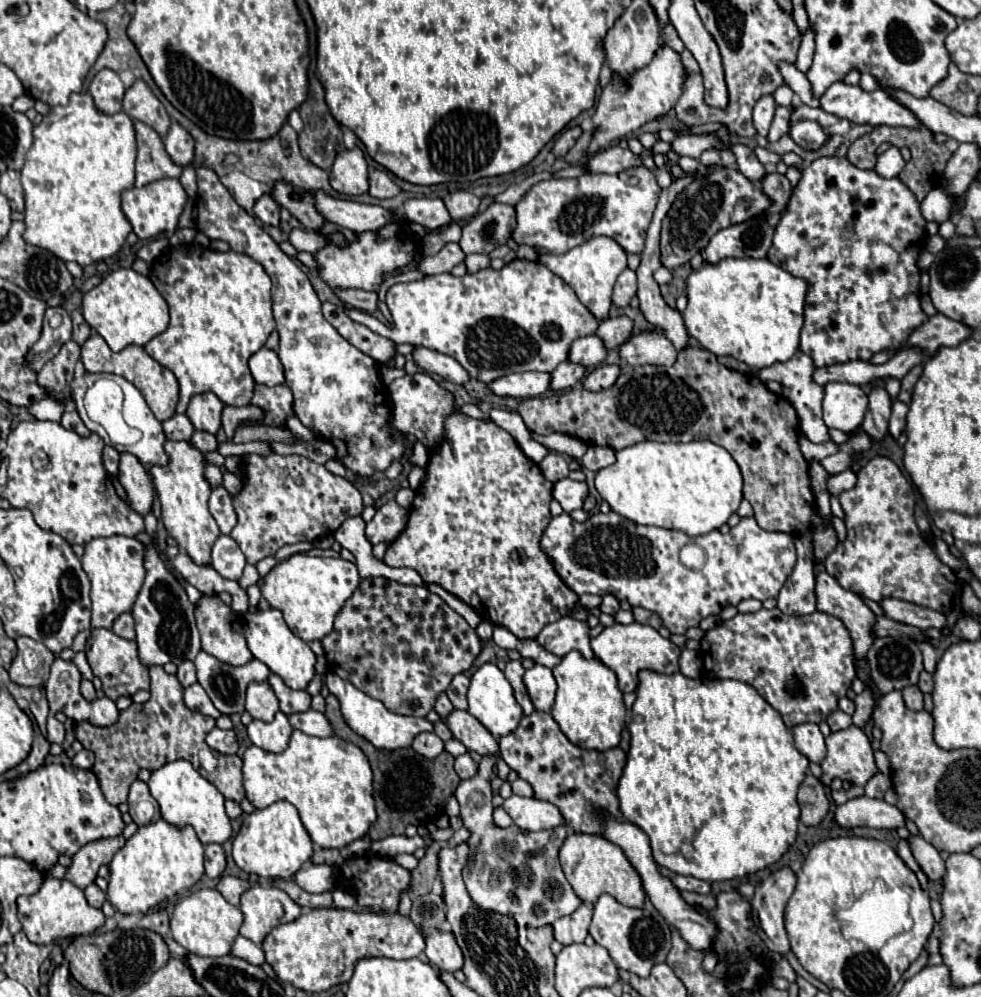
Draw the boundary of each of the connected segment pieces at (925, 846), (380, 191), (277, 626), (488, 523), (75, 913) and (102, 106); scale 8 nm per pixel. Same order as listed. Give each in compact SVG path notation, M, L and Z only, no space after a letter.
M911 836L909 844L911 844L911 850L913 850L917 864L923 868L927 878L929 880L941 880L947 870L945 870L945 862L939 856L939 852L929 842L925 842L921 836Z
M371 170L369 174L369 194L375 198L393 198L401 190L391 180L391 176L385 170Z
M265 608L261 612L245 614L245 638L251 654L261 660L273 674L281 676L285 684L293 690L305 690L315 676L315 654L307 642L297 638L283 620L283 614L275 608Z
M461 412L445 418L443 440L433 448L427 476L415 490L409 522L387 548L387 566L407 566L419 572L425 584L439 584L449 594L469 604L481 620L509 628L517 638L535 638L545 624L577 608L577 594L553 570L551 560L539 550L539 538L551 520L551 482L529 460L517 442L493 420L475 420Z
M53 876L45 878L45 882L37 894L19 896L17 910L19 910L19 920L23 924L23 932L35 944L51 944L57 938L93 934L97 928L101 928L105 924L103 912L99 908L93 908L87 904L81 888L67 882L65 878L57 880Z
M101 70L89 84L89 94L103 114L117 114L123 110L123 82L113 70Z

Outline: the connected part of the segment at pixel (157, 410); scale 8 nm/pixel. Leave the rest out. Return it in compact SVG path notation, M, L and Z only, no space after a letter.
M91 334L91 338L81 346L81 360L87 372L111 372L127 378L147 400L151 412L159 422L169 420L175 414L175 406L179 400L179 384L171 370L157 364L141 346L127 346L121 352L113 352L107 342L99 334Z

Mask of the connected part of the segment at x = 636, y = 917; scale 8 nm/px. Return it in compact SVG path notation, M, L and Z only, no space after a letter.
M601 894L597 904L593 906L593 922L589 926L589 934L599 946L609 952L619 968L629 970L637 976L649 976L653 964L665 962L665 956L671 950L669 926L659 912L623 906L609 894Z

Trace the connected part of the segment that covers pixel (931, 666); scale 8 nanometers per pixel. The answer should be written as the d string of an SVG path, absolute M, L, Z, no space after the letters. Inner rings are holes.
M919 642L919 646L925 652L925 668L929 672L933 672L935 670L935 664L937 664L937 650L929 642Z

